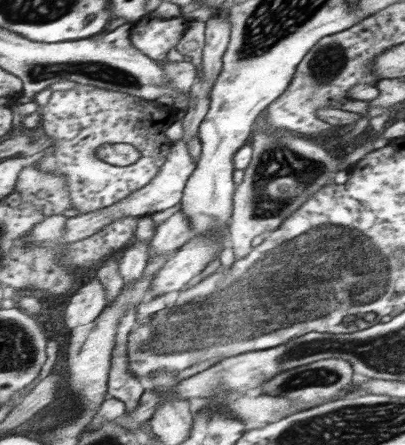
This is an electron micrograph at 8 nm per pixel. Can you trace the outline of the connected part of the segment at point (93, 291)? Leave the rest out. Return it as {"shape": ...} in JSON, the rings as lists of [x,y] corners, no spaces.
{"shape":[[[94,277],[68,299],[64,322],[69,329],[91,324],[105,306],[105,290]]]}

